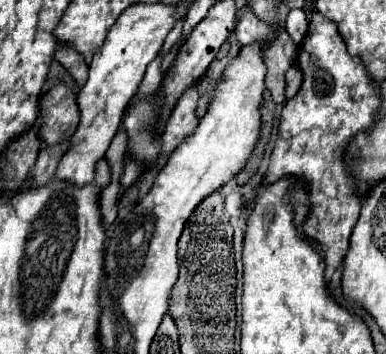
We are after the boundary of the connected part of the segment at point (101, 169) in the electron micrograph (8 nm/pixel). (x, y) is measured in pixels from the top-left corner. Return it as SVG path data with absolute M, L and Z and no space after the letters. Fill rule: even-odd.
M100 160L100 164L96 166L96 180L94 180L94 184L102 188L108 182L110 182L110 172L108 172L108 166L106 166L106 160Z

